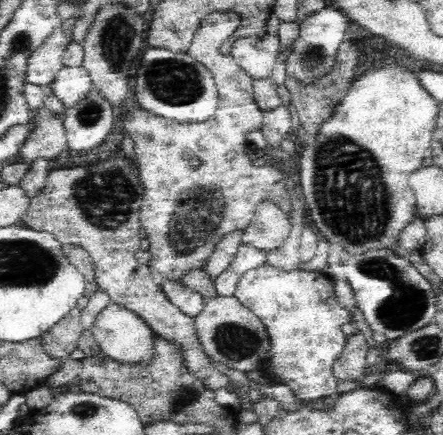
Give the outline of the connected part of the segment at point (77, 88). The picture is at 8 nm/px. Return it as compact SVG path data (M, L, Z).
M83 65L64 66L57 71L54 81L48 87L64 108L70 108L88 95L92 87L91 76Z

